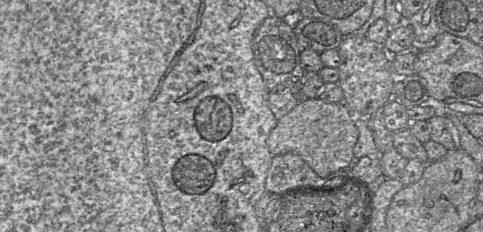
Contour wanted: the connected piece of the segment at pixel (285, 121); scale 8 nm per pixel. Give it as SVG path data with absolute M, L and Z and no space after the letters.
M300 98L290 112L277 120L267 138L267 146L273 156L293 153L299 155L320 177L352 166L355 162L354 145L358 129L354 114L344 103L327 103L320 98Z

